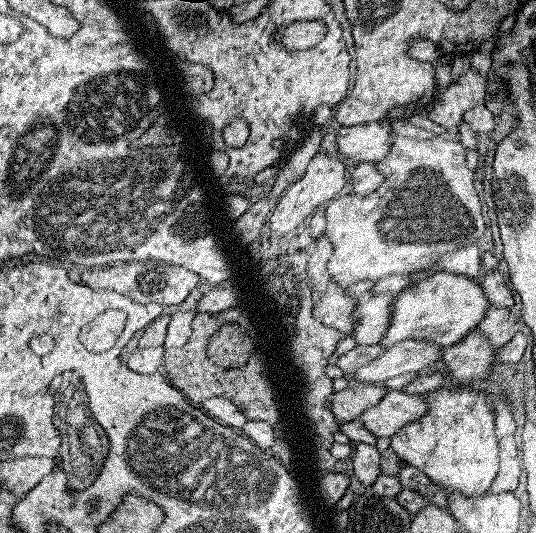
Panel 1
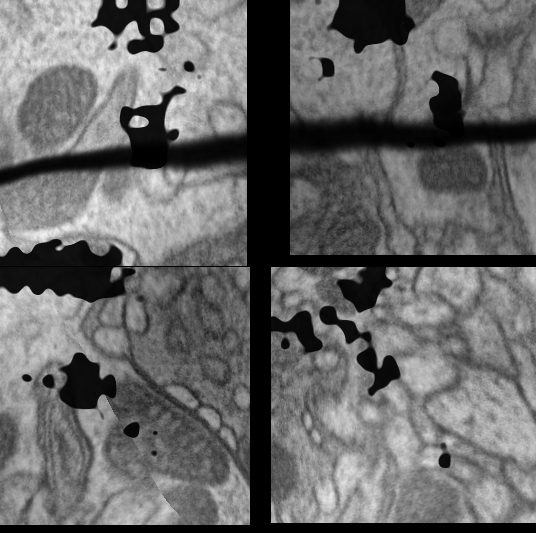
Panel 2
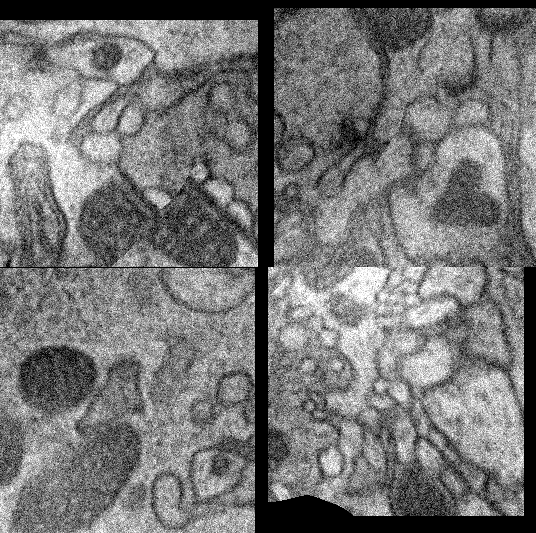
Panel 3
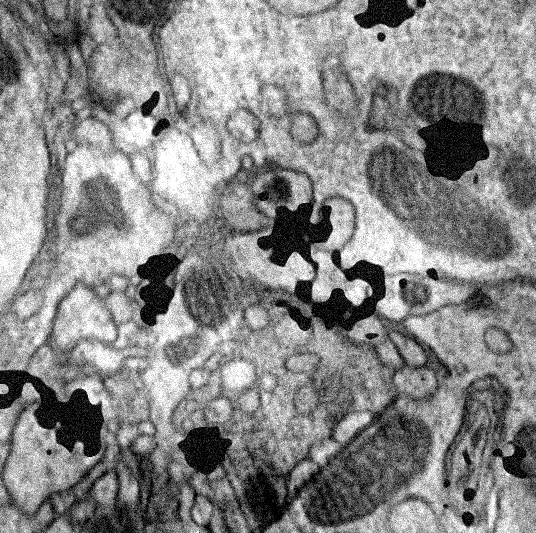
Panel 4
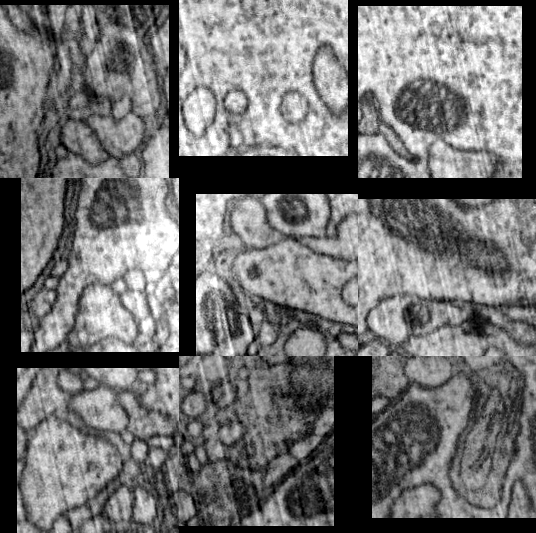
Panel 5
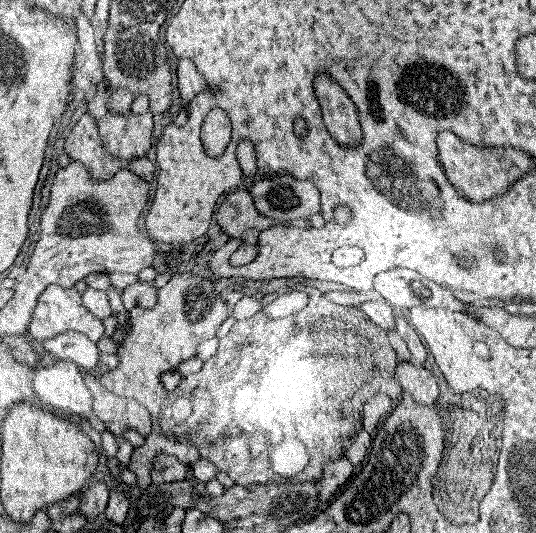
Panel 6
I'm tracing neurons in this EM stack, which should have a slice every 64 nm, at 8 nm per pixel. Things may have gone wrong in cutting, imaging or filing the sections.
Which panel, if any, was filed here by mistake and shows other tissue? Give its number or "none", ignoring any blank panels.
none

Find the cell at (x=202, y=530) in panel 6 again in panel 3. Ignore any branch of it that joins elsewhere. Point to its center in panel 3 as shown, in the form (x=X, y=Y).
(x=332, y=463)

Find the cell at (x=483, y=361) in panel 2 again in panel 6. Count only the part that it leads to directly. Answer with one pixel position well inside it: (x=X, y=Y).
(x=3, y=380)

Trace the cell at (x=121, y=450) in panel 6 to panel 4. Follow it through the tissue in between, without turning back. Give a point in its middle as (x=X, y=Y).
(x=144, y=444)

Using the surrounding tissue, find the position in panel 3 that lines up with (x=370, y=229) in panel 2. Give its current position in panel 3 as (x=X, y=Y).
(x=368, y=259)

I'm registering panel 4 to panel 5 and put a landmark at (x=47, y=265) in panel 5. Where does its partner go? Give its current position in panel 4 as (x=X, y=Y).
(x=26, y=269)

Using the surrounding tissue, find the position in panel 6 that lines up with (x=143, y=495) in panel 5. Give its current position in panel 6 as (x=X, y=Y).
(x=118, y=491)

